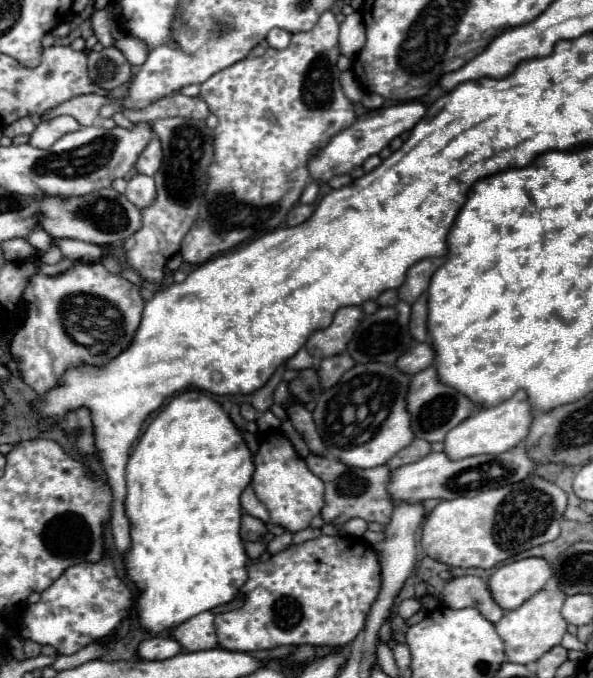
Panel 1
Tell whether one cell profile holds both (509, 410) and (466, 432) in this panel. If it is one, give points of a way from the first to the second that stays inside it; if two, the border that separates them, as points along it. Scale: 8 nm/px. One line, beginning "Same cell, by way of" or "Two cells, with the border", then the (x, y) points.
Same cell, by way of (499, 423)

